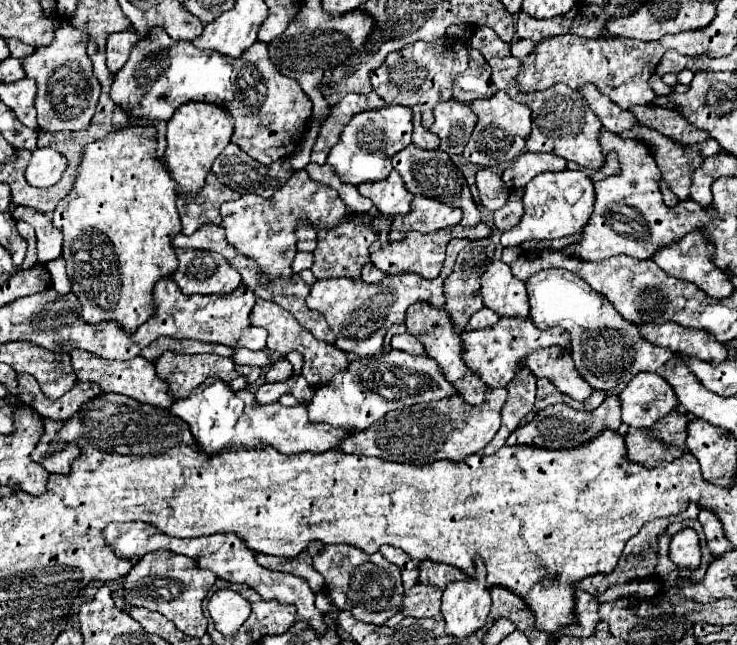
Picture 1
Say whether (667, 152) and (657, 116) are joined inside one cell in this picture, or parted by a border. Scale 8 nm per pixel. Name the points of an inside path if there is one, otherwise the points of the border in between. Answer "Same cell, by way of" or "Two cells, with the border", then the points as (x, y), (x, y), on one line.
Two cells, with the border (649, 128), (669, 137), (671, 142), (676, 142), (683, 146), (703, 143), (711, 138)

